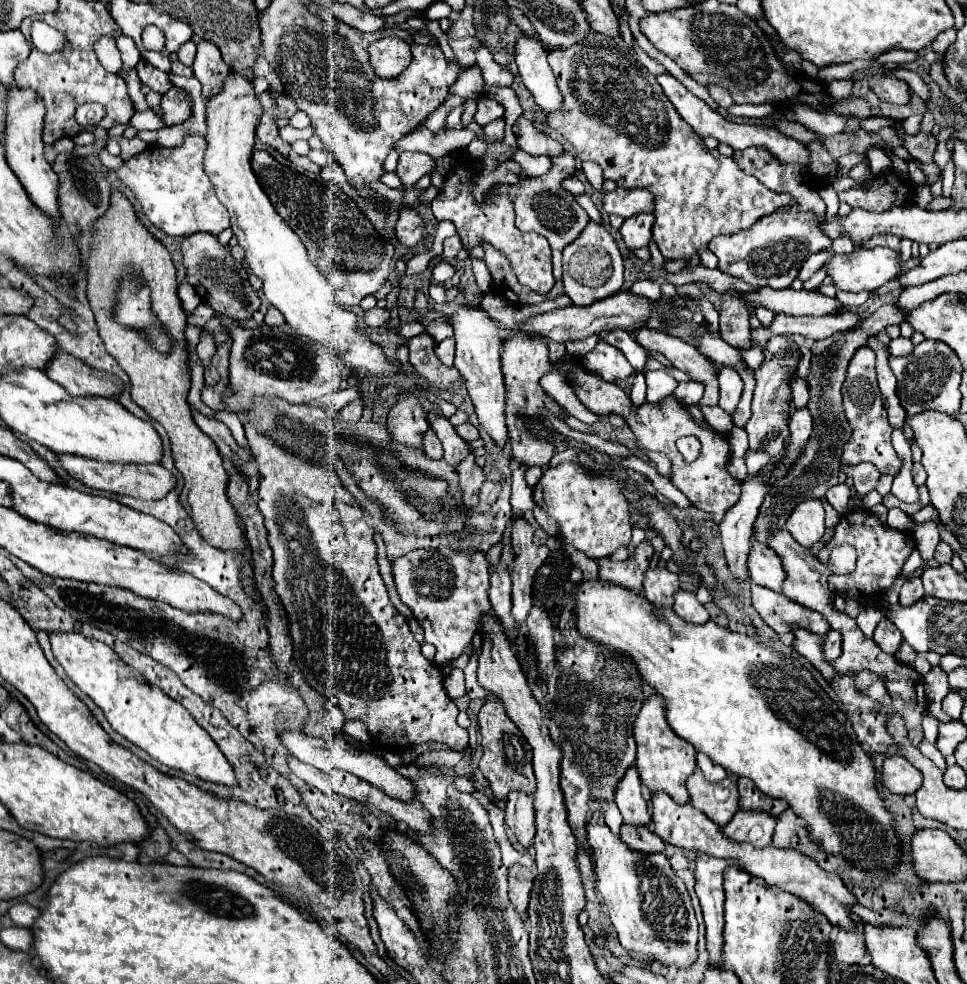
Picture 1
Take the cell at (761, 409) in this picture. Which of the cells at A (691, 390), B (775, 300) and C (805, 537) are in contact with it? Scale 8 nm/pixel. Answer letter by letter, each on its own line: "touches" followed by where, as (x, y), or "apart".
A: apart
B: apart
C: apart

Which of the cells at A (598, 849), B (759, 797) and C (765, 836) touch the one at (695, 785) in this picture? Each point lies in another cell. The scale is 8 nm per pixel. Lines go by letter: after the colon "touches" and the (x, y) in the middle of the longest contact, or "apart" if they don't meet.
A: apart
B: touches (738, 798)
C: touches (731, 818)

